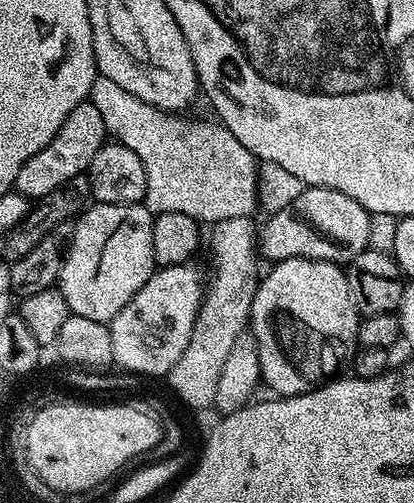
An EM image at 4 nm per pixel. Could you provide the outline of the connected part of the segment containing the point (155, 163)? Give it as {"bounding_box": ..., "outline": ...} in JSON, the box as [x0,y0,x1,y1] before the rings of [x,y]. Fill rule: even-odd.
{"bounding_box":[89,76,259,225],"outline":[[[102,76],[94,79],[89,102],[96,106],[103,118],[107,134],[117,143],[132,149],[144,163],[145,197],[143,203],[154,214],[183,213],[188,217],[213,225],[220,221],[249,218],[258,207],[259,164],[254,154],[237,141],[231,131],[217,121],[190,121],[185,116],[160,110],[140,101],[116,81]]]}

